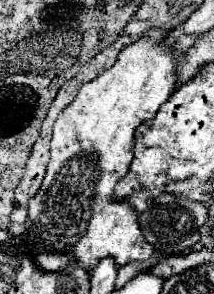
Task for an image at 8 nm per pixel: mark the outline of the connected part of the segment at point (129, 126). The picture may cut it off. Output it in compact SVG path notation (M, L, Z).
M150 28L146 36L138 42L126 46L116 64L102 72L92 82L84 84L74 98L74 102L60 114L54 124L54 134L50 142L50 162L42 182L42 188L34 200L30 200L30 216L28 216L28 234L26 242L30 244L30 254L44 270L60 270L72 260L78 266L90 268L106 258L112 256L118 266L130 260L146 260L154 252L154 246L146 242L138 212L126 200L114 198L114 186L122 176L126 176L128 166L134 156L134 132L144 122L150 120L158 108L172 96L176 82L178 82L178 66L184 62L186 52L176 50L174 44L166 42L168 32L162 28Z

